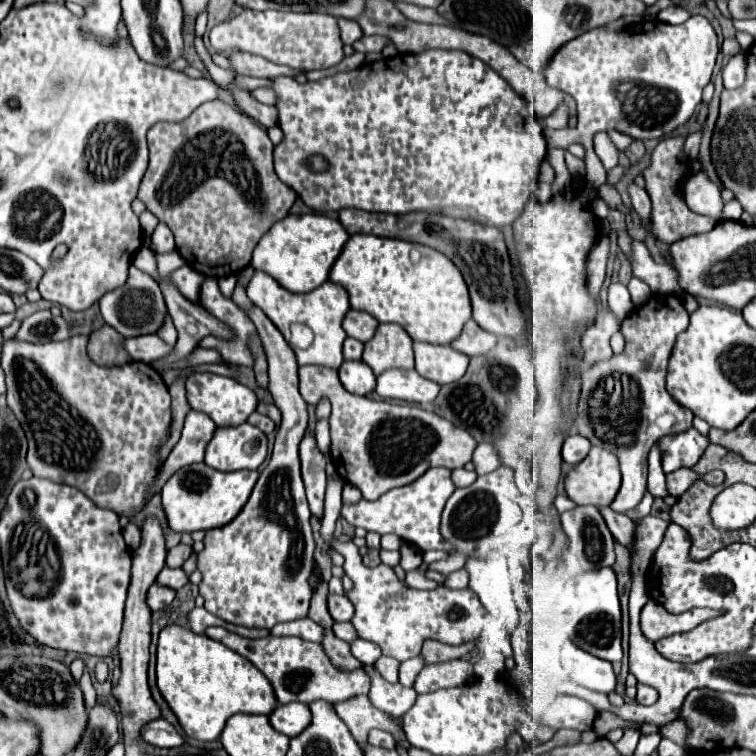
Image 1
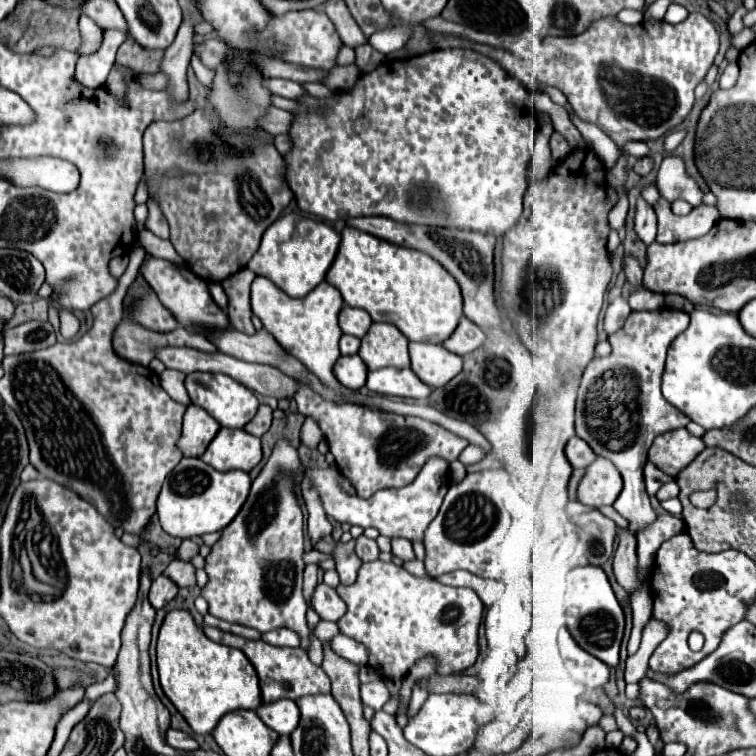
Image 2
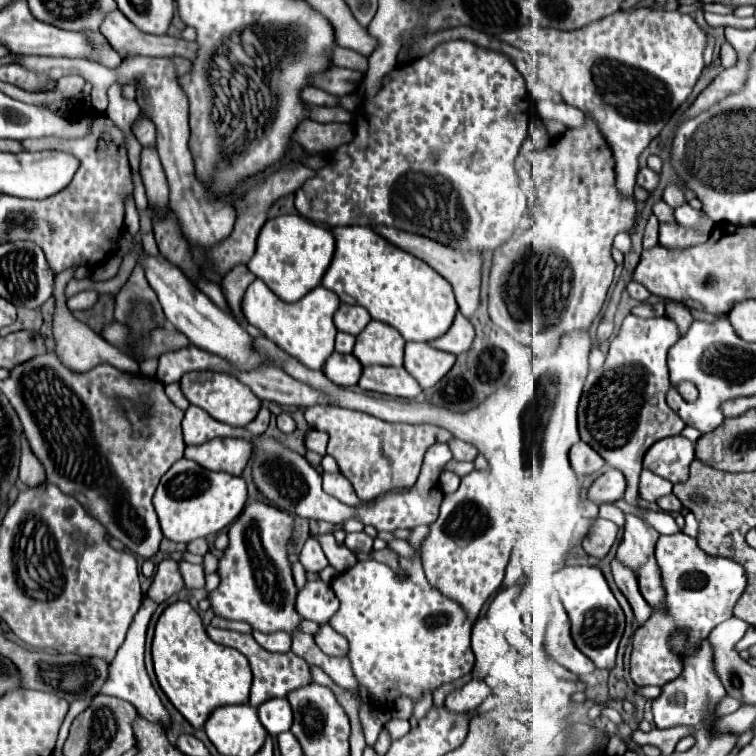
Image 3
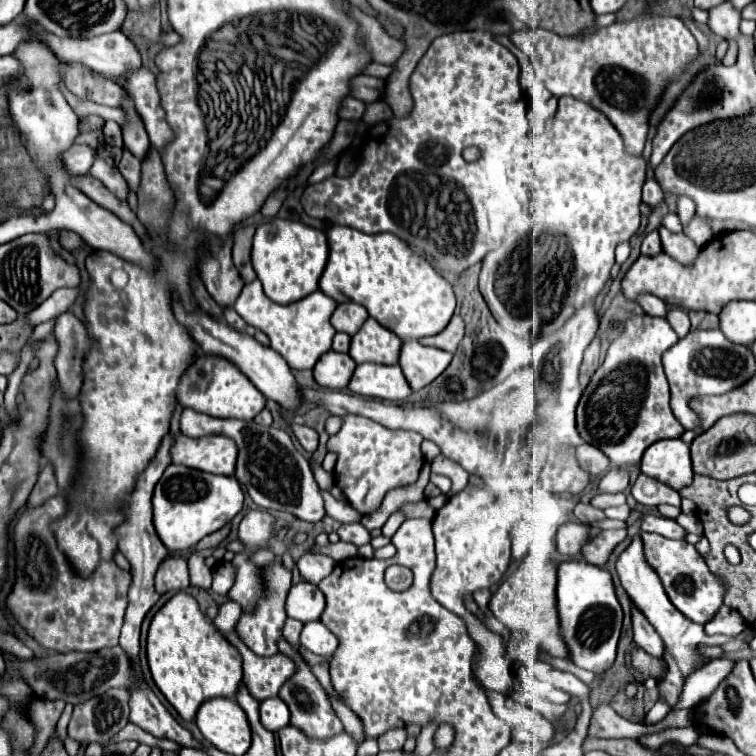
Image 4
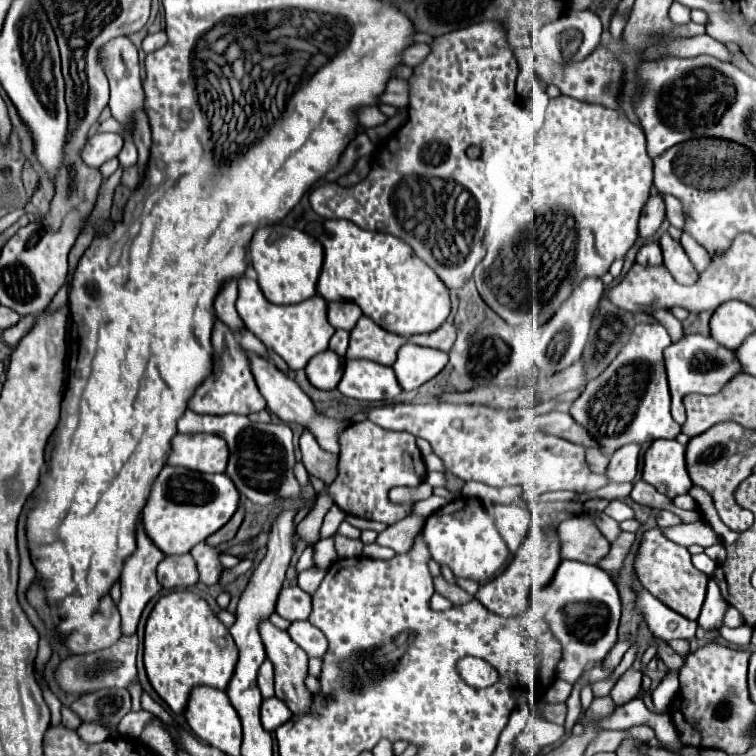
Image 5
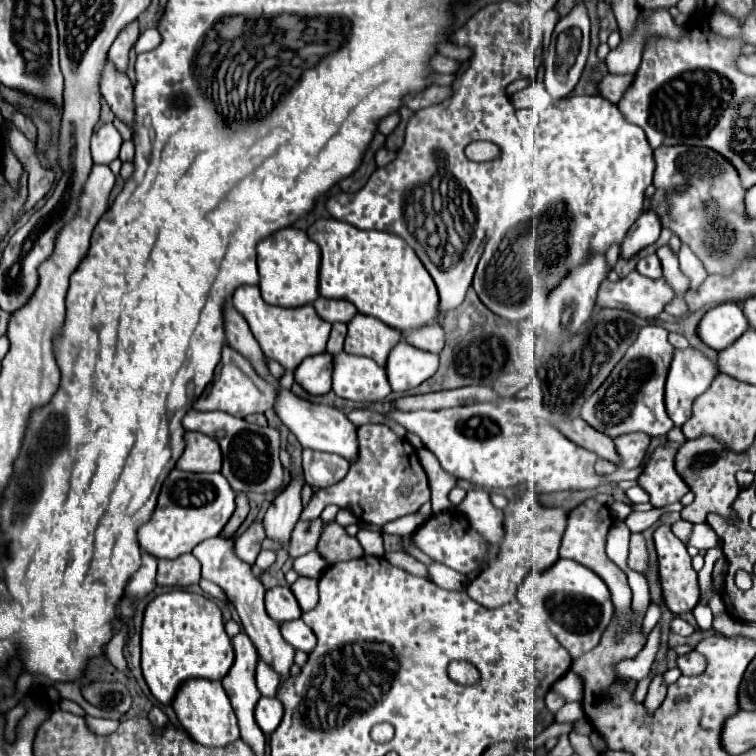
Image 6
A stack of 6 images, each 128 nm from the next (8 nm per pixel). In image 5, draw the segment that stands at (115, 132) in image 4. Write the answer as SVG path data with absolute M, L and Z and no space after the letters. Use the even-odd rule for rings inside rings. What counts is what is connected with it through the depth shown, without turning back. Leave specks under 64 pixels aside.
M108 132L94 134L94 136L90 136L88 144L84 146L82 158L86 164L100 168L104 162L108 162L120 154L122 144L124 144L124 140L120 134L108 134Z

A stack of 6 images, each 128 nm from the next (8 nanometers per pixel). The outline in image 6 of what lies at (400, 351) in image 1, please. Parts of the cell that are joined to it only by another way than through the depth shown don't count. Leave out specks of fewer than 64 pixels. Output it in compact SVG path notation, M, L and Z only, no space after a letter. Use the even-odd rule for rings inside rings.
M356 314L348 322L348 334L344 342L344 350L348 354L358 354L376 360L376 364L384 366L390 350L402 340L402 332L390 326L384 326L378 318Z

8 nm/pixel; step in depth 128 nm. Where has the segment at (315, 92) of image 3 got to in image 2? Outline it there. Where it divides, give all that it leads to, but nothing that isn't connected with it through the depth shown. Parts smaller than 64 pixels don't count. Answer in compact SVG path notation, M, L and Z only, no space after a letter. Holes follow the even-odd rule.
M268 78L264 82L274 94L278 96L284 96L284 98L302 98L306 96L306 90L298 84L298 82L292 82L292 80L282 80L282 78Z

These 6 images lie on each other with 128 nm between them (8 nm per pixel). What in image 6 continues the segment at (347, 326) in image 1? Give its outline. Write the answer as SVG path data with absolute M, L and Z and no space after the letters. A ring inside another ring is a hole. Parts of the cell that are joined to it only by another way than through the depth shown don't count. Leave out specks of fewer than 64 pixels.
M316 298L314 302L312 302L312 306L314 306L314 310L316 310L316 314L322 318L322 320L326 320L326 322L330 322L330 324L334 324L334 322L350 322L354 316L356 316L356 308L348 302L348 300L328 300L328 298Z

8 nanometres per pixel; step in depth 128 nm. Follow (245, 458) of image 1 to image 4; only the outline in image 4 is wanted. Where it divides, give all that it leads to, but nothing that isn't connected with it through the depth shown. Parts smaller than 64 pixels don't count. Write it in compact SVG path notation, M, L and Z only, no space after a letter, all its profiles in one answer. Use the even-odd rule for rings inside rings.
M177 401L170 422L170 432L176 444L172 444L172 464L204 470L210 474L234 474L238 448L234 440L222 435L189 438L180 432L179 421L182 406Z

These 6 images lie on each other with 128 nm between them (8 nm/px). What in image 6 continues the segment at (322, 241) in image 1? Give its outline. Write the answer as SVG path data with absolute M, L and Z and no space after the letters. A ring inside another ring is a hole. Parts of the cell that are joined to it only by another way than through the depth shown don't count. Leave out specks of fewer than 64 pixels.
M284 228L264 238L258 246L258 272L260 272L260 290L262 298L274 306L296 308L312 304L319 297L320 248L308 238L304 230Z

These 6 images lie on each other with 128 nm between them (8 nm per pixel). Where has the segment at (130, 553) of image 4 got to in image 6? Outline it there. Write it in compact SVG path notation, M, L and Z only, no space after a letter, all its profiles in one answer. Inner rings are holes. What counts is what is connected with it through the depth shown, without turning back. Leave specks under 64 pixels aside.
M142 552L142 568L130 578L126 596L136 596L138 600L144 598L148 592L156 588L154 576L156 576L156 558L150 556L148 552Z

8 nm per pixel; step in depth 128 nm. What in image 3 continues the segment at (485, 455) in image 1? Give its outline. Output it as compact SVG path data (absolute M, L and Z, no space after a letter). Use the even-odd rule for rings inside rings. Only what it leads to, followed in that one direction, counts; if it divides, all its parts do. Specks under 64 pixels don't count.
M458 438L448 440L448 446L450 446L450 450L452 450L454 460L460 460L460 462L474 462L474 458L478 456L478 450L476 450L472 444L462 442L462 440L458 440Z

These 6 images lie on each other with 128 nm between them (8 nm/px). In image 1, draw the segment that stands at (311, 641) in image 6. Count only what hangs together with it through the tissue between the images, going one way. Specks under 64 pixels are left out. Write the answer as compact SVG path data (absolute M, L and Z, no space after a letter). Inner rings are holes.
M354 640L354 642L350 644L350 652L352 652L352 656L356 656L362 664L374 664L374 662L382 656L380 648L376 648L376 644L372 644L372 642L368 642L368 640Z

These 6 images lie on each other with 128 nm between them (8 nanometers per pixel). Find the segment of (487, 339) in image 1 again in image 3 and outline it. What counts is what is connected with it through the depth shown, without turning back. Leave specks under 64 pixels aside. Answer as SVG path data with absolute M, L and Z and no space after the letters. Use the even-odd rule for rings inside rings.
M458 312L452 326L450 326L450 330L444 336L432 340L430 346L458 356L458 354L466 352L472 346L472 340L474 340L474 326L470 324L470 320L466 316L462 316Z

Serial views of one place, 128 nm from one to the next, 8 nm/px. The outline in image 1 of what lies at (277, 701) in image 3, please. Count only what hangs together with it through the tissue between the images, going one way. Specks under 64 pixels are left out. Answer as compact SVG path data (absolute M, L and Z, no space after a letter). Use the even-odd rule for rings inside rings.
M284 704L274 708L268 720L274 730L292 738L292 736L298 736L310 724L312 714L306 704Z

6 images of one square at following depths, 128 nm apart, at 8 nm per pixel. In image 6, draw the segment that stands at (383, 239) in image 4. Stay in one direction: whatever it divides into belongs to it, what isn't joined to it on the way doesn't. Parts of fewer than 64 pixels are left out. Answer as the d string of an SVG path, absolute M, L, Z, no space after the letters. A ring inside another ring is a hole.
M320 218L308 228L308 236L320 246L320 296L342 298L356 306L360 314L374 316L384 324L406 332L430 324L438 312L438 290L414 250L396 234L378 230L360 230L348 222L334 218Z

